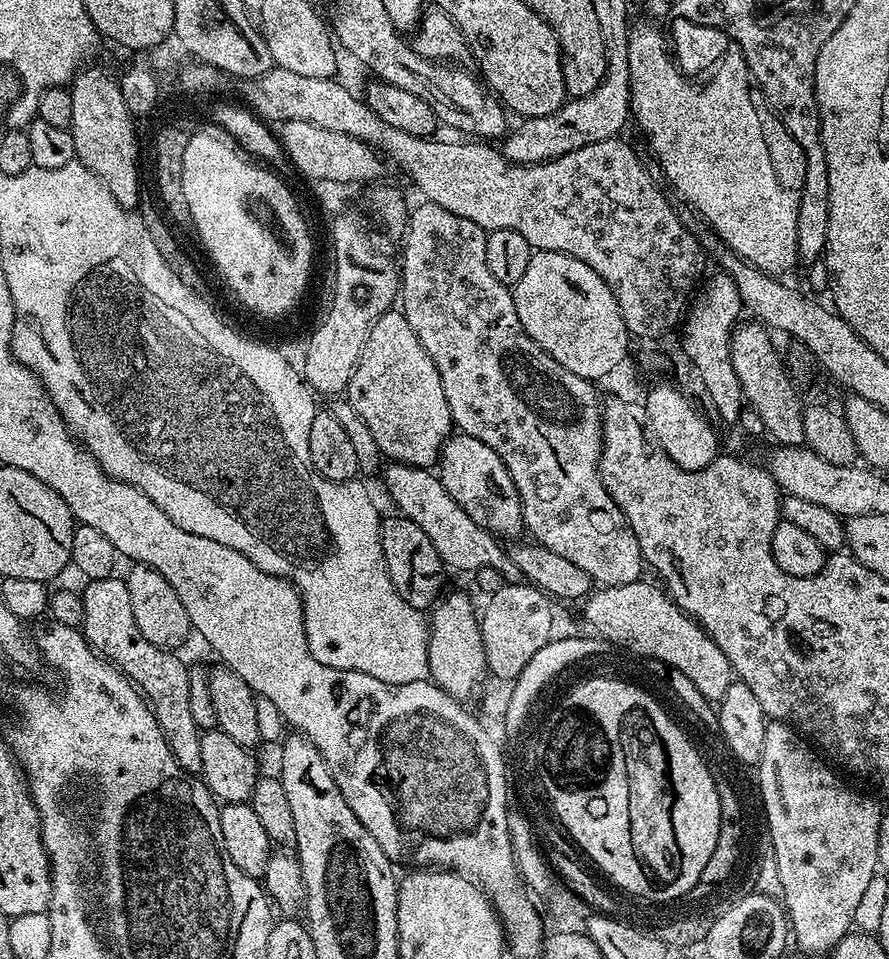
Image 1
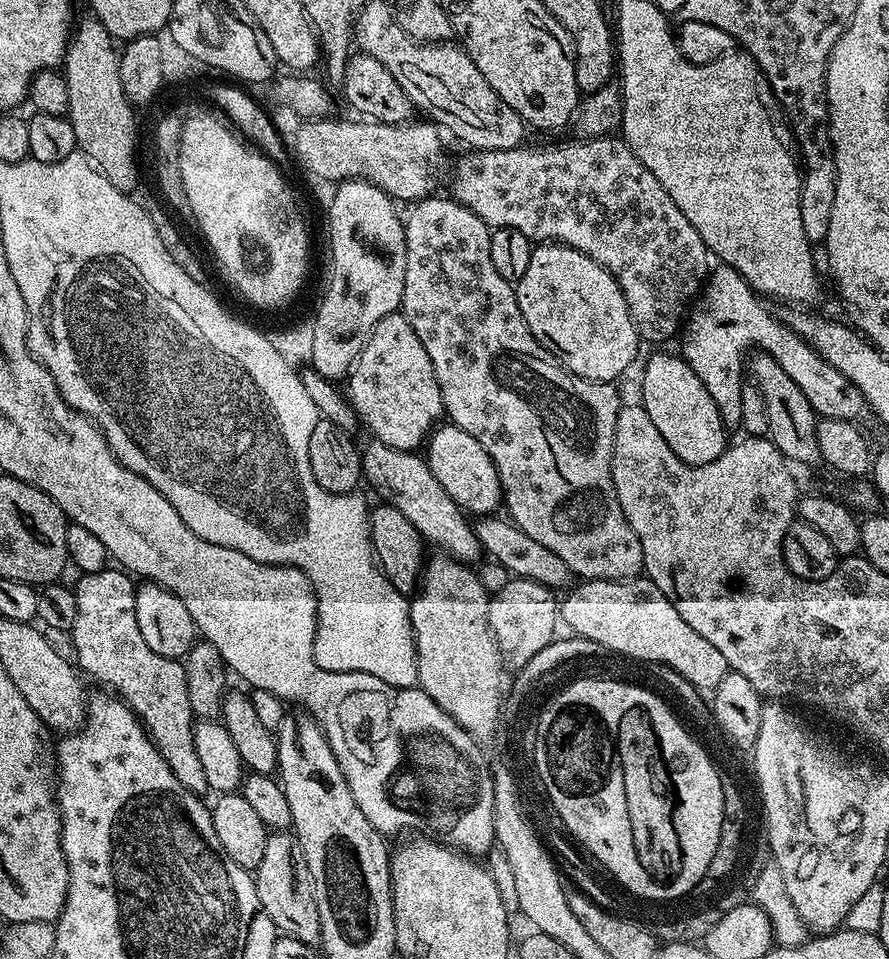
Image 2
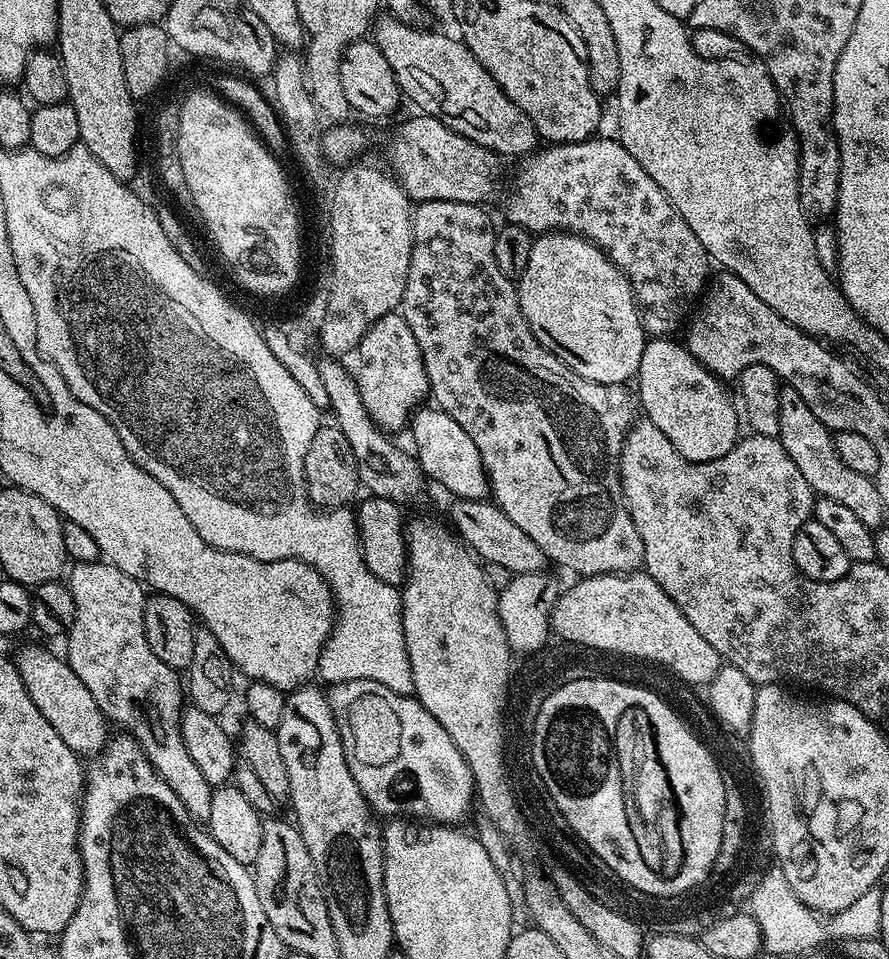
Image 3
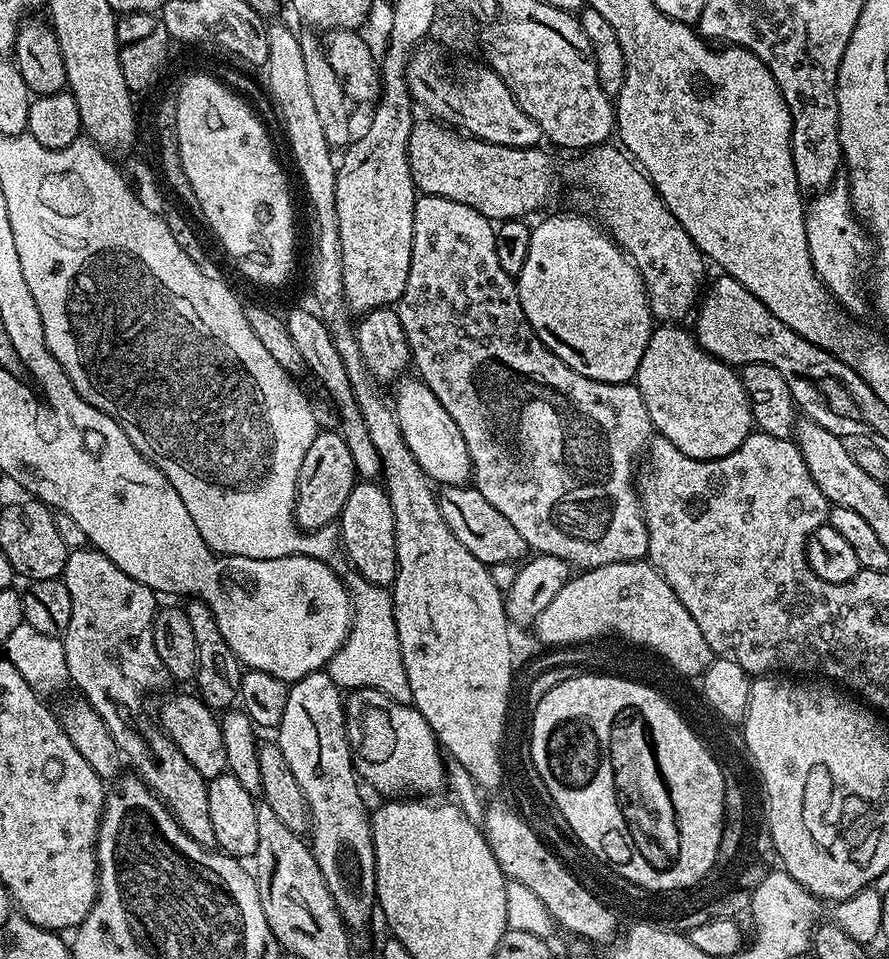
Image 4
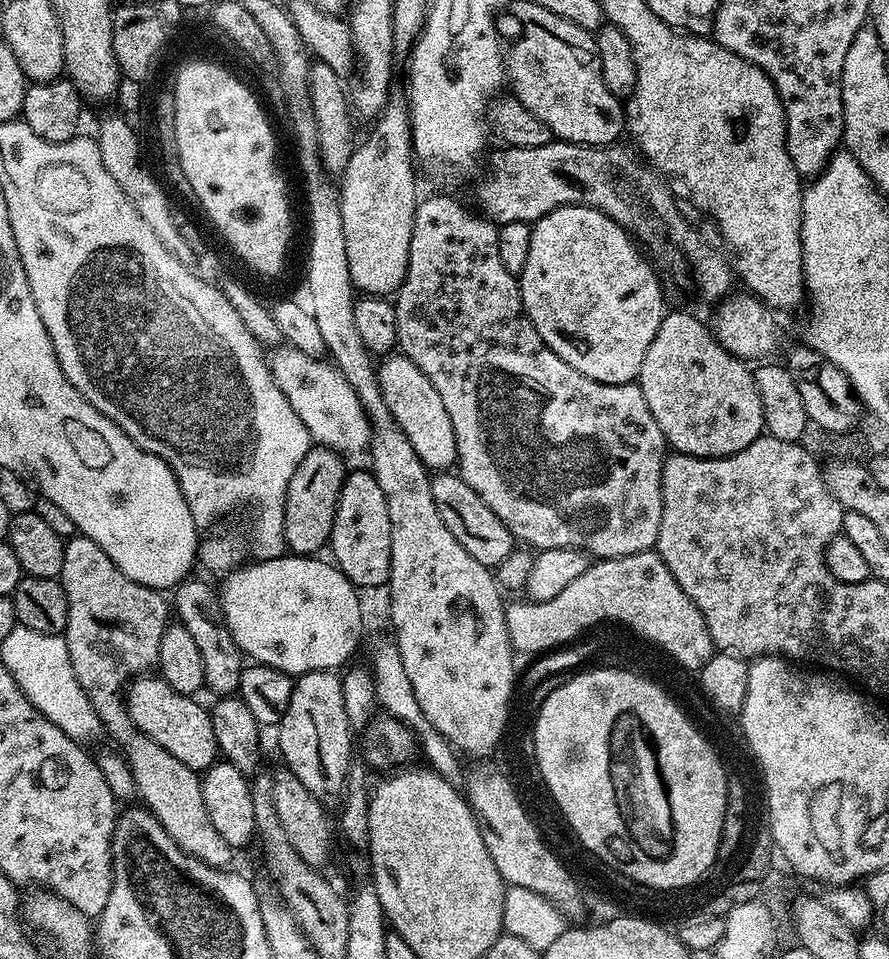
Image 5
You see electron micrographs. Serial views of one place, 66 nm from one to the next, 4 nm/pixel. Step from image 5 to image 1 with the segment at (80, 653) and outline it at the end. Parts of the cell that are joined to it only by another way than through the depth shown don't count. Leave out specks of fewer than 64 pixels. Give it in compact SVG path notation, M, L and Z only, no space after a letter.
M115 575L107 576L101 580L87 581L82 588L84 597L84 623L82 631L88 639L88 645L100 653L105 660L109 660L118 671L123 672L148 702L148 707L158 718L158 726L170 746L176 761L186 772L199 774L202 770L202 742L200 737L202 729L194 722L194 713L190 711L190 678L189 665L179 660L175 651L154 646L154 642L146 642L142 630L138 630L138 622L134 622L134 610L130 607L130 590L123 579L116 580Z

